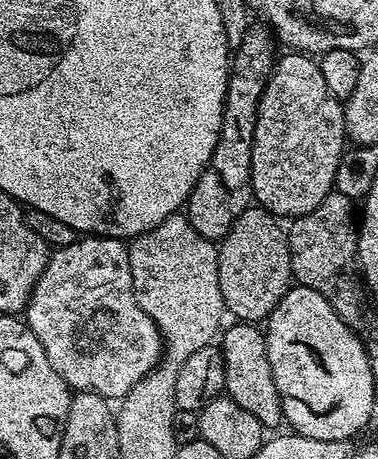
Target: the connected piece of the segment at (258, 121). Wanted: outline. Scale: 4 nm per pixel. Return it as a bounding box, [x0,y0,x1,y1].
[251,51,347,219]

